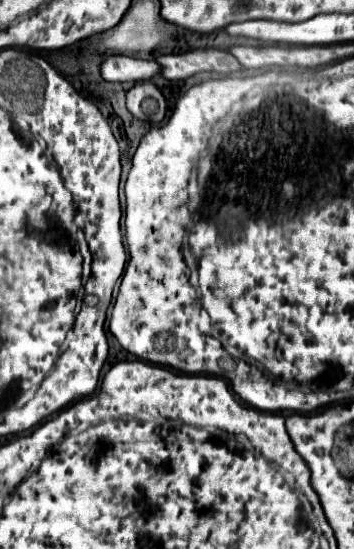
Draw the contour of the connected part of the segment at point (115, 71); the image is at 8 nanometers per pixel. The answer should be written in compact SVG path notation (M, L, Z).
M111 55L101 63L101 77L105 81L147 81L157 71L157 63L127 55Z

